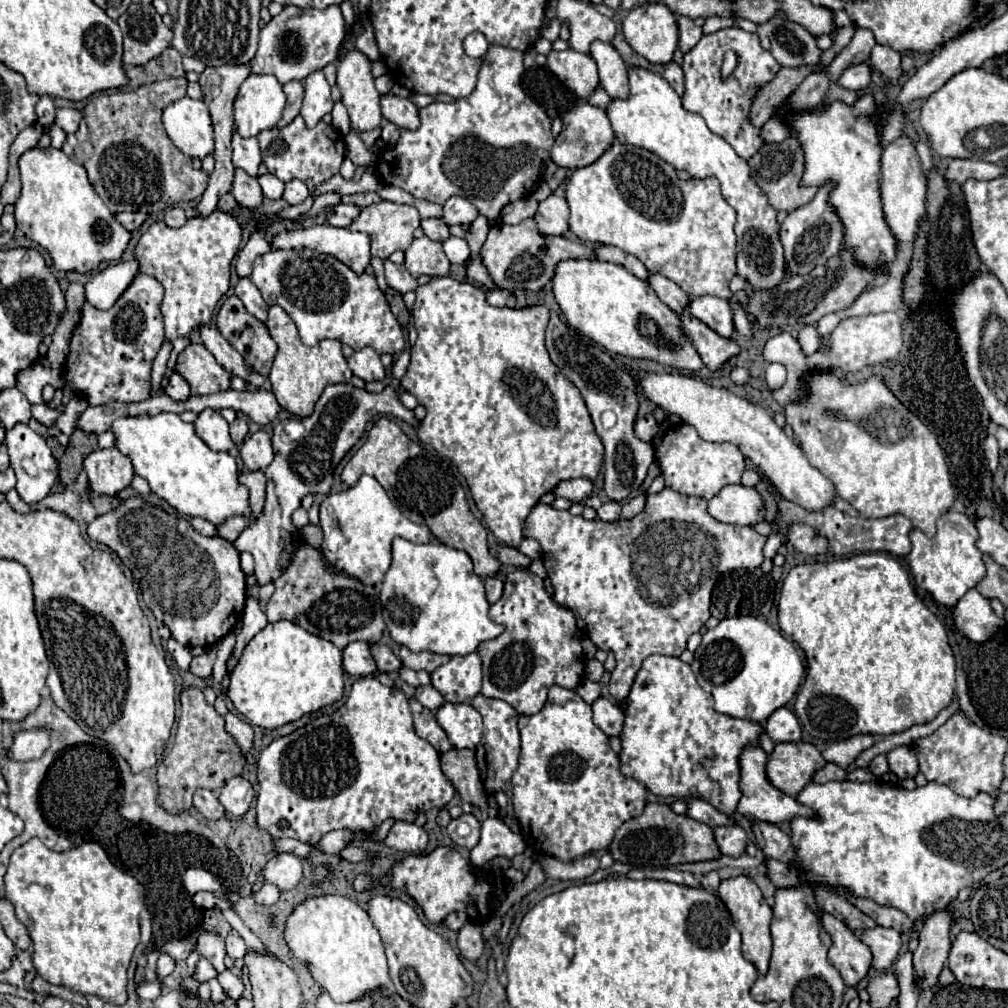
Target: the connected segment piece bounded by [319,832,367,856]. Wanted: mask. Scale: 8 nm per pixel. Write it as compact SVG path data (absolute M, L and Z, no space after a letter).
M329 832L327 836L323 836L319 840L319 852L327 854L327 856L337 856L341 852L341 848L345 844L349 844L349 840L353 840L353 838L361 840L365 836L367 834L359 834L359 832Z

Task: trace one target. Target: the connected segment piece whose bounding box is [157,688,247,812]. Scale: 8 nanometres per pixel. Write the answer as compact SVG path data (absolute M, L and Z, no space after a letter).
M185 688L181 694L181 716L175 734L175 746L161 762L157 770L157 784L159 784L159 802L169 812L179 812L183 808L191 808L191 798L197 788L219 790L223 782L231 776L243 772L247 764L241 756L237 744L223 728L225 720L209 706L203 698L199 688Z

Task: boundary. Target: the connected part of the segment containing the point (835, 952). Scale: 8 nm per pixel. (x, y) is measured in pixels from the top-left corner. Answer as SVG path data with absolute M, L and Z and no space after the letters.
M823 912L821 920L833 938L829 960L839 970L845 986L855 988L869 974L873 954L841 920L835 920L835 916Z

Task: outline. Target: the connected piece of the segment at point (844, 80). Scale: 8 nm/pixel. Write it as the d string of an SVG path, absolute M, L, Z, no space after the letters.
M857 64L857 66L851 66L847 68L841 76L839 76L839 84L845 86L847 90L861 90L861 88L867 88L871 84L871 68L867 64Z

